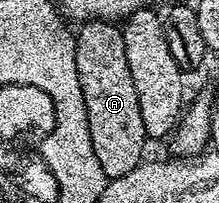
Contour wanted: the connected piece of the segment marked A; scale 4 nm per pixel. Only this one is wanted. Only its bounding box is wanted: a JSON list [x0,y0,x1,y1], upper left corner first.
[74,20,149,180]

